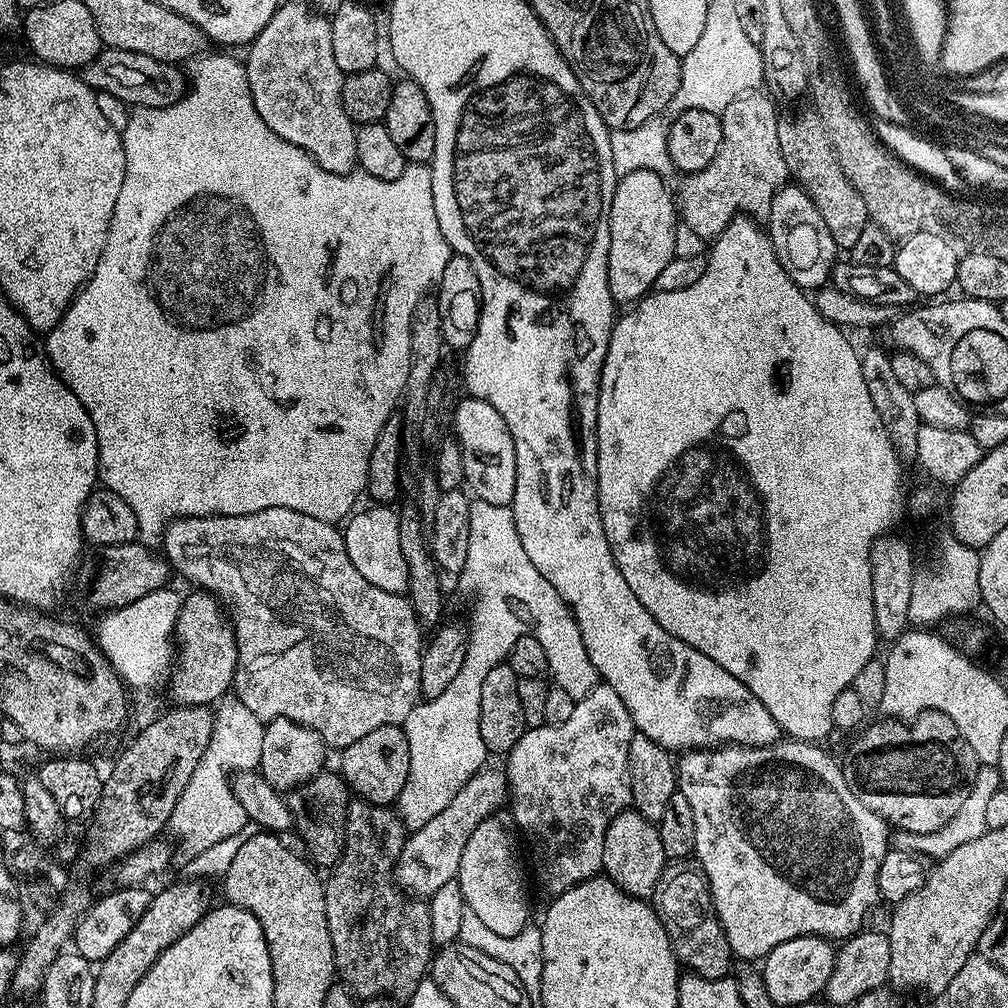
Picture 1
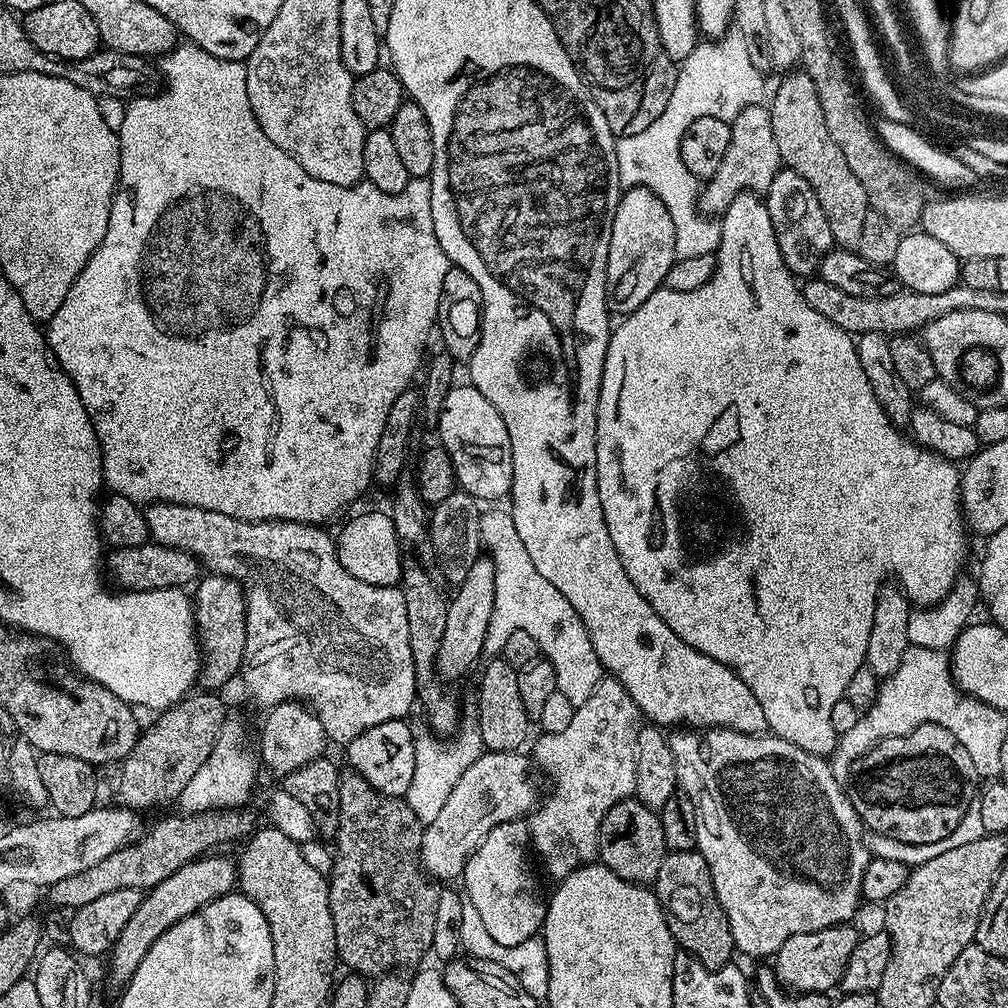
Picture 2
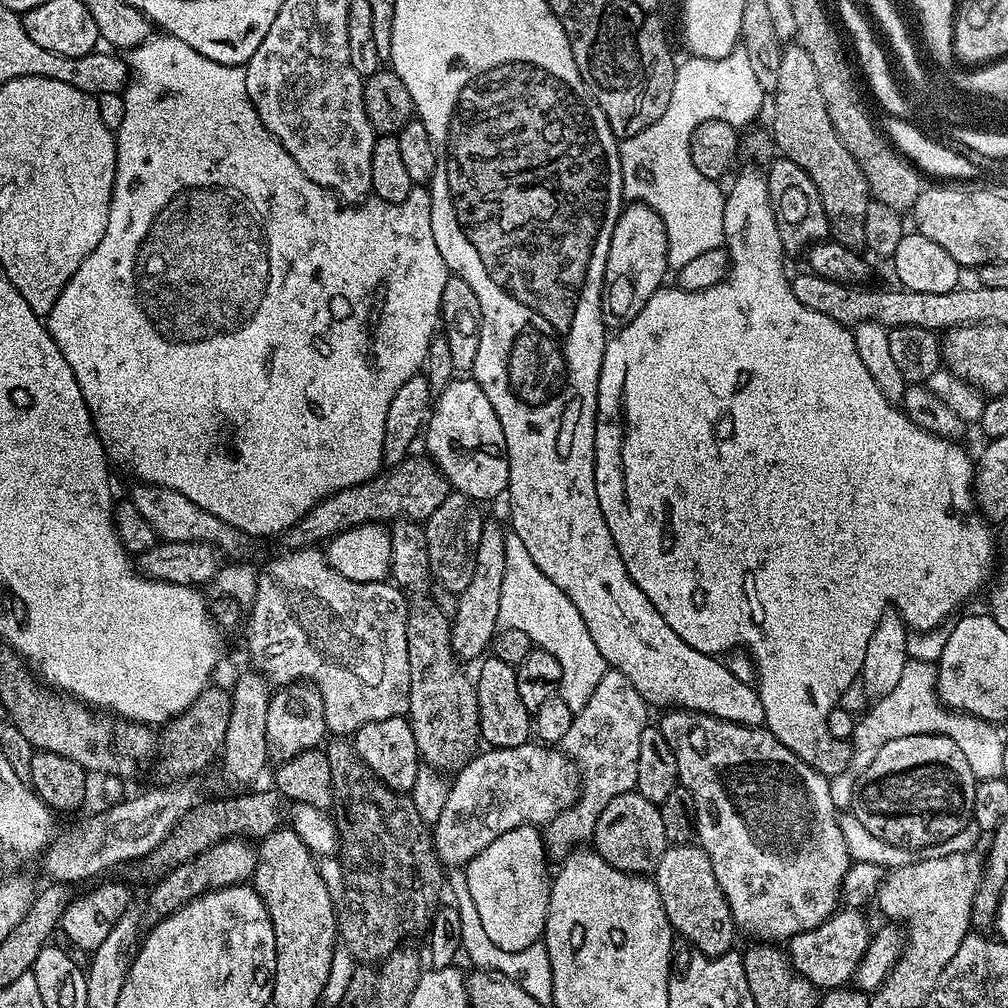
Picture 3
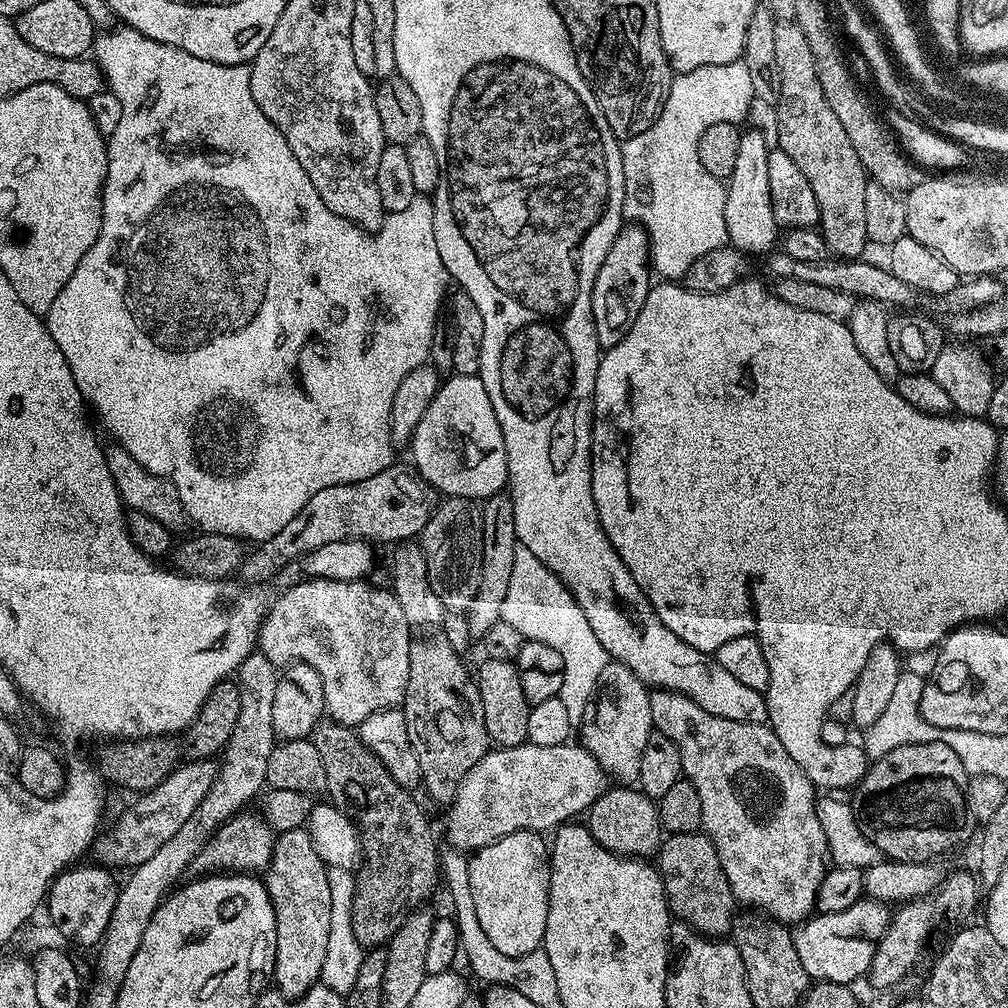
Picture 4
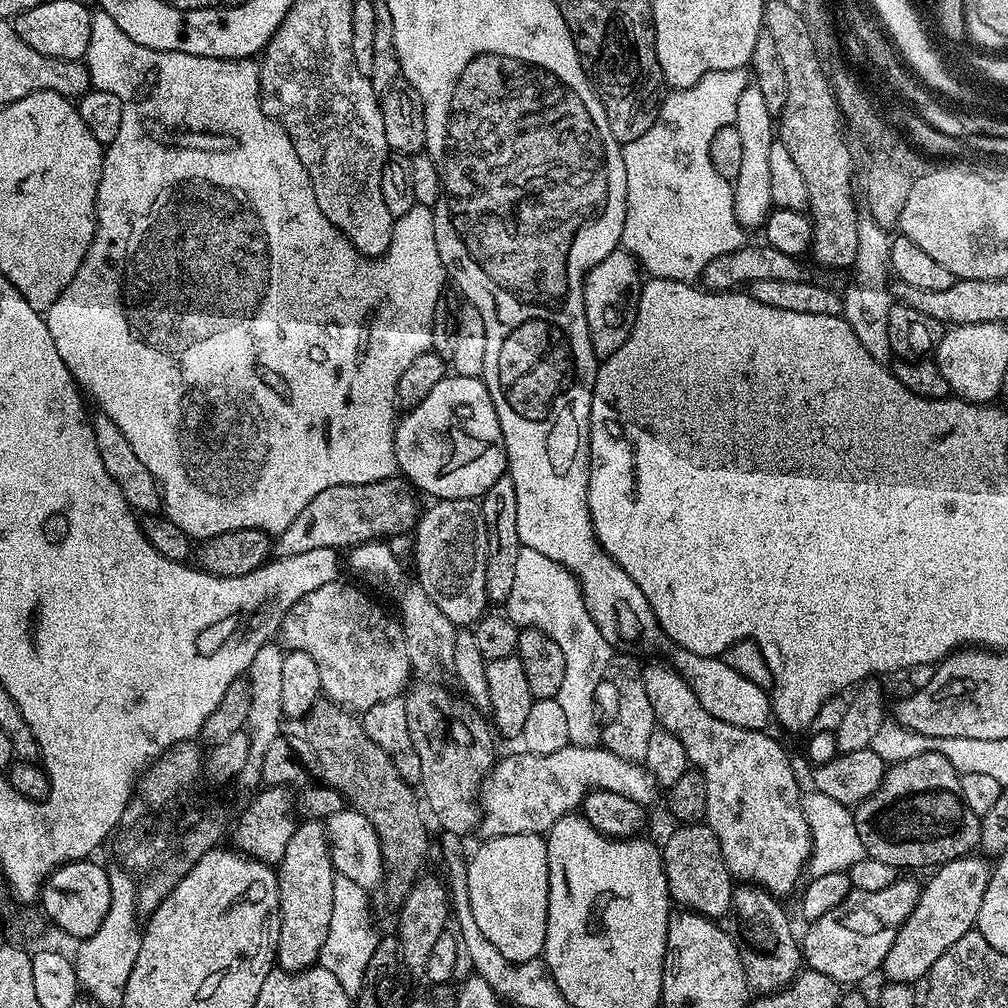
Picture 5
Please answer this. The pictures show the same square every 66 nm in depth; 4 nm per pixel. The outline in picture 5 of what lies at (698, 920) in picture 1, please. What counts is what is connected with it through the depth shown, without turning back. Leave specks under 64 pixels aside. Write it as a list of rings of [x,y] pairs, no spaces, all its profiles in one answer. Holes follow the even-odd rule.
[[[707,822],[676,826],[668,841],[662,844],[662,855],[669,897],[675,903],[677,900],[680,908],[688,908],[715,921],[732,912],[734,878],[722,858],[722,846],[718,846],[718,838]]]

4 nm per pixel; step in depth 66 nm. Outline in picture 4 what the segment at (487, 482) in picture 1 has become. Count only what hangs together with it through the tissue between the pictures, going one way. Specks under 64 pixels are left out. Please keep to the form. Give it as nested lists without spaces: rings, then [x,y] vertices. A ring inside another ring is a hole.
[[[449,375],[434,394],[434,402],[426,406],[422,422],[414,430],[411,463],[420,477],[445,497],[471,497],[472,476],[508,475],[508,443],[502,438],[502,426],[490,406],[490,394],[482,386],[479,375]]]

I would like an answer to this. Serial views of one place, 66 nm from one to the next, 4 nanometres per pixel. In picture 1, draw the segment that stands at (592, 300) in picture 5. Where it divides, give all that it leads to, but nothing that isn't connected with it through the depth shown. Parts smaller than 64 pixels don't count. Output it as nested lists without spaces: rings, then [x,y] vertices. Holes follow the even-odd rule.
[[[634,170],[616,181],[614,198],[610,206],[610,250],[608,251],[608,285],[613,301],[617,305],[635,305],[655,289],[658,273],[676,255],[676,233],[678,231],[678,204],[674,192],[664,185],[665,177],[650,170]]]

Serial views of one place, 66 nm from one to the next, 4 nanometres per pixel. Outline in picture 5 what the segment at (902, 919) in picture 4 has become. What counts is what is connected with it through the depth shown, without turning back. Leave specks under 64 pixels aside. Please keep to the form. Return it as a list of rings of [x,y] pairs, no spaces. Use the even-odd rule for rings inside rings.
[[[969,854],[939,865],[931,873],[933,876],[923,881],[918,902],[914,910],[910,910],[906,922],[902,922],[884,959],[882,976],[885,981],[911,985],[915,985],[916,980],[923,981],[934,962],[938,962],[938,958],[942,958],[962,934],[976,928],[978,910],[982,910],[982,898],[992,877],[992,869],[993,865],[983,855]]]

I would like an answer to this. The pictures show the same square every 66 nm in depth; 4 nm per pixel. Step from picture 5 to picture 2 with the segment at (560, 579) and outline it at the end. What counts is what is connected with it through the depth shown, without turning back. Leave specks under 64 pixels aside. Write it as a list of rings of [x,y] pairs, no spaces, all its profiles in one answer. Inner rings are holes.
[[[496,506],[489,508],[492,508],[489,512],[487,509],[480,513],[480,542],[494,566],[494,612],[490,614],[484,651],[499,653],[514,630],[526,630],[554,666],[556,690],[566,694],[574,705],[586,702],[602,679],[600,659],[598,654],[594,654],[590,634],[574,606],[570,606],[560,591],[554,590],[553,584],[538,574],[522,538],[518,538],[511,511],[499,512]]]

